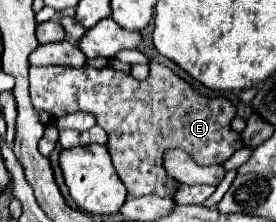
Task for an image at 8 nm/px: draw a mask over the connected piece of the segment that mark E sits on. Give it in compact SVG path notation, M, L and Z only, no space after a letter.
M153 62L151 74L139 82L127 72L119 72L113 68L71 68L71 66L43 66L43 68L31 68L29 70L29 92L31 100L37 112L47 112L51 118L61 118L67 114L73 114L77 110L91 112L97 116L97 124L109 132L109 150L113 166L121 178L121 182L127 186L129 196L145 196L145 194L157 194L157 196L171 196L177 188L177 180L169 178L163 168L163 154L173 148L183 148L189 152L197 164L211 166L211 164L223 164L233 156L235 150L239 150L241 138L237 132L231 130L231 120L235 116L235 108L227 98L205 98L199 92L195 92L187 82L183 82L173 70L169 70L163 64Z

